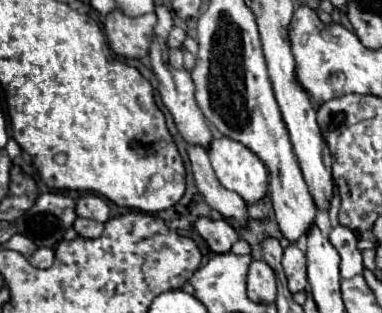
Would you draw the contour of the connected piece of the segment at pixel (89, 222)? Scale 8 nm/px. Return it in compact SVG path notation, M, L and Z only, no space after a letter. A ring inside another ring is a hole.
M76 218L74 222L74 230L82 236L82 238L98 238L104 230L102 222L96 222L92 218Z

